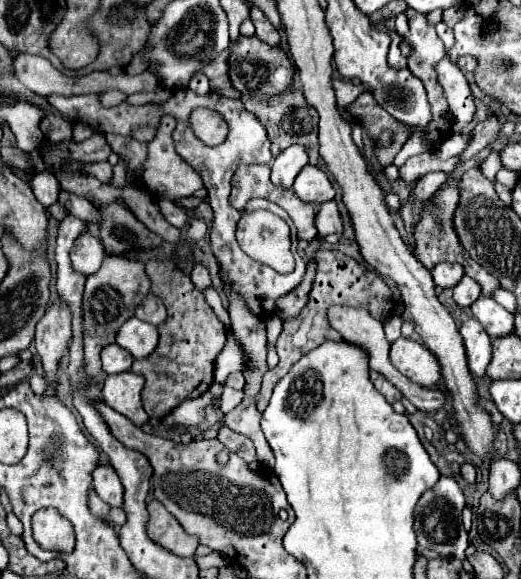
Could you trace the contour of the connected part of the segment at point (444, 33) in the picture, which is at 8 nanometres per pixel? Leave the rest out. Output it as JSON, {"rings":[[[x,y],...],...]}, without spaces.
{"rings":[[[441,21],[441,23],[437,23],[437,25],[435,25],[435,29],[437,29],[439,39],[445,43],[445,49],[451,49],[451,47],[453,47],[453,43],[455,43],[453,29],[449,29],[449,27],[447,27],[443,21]]]}

